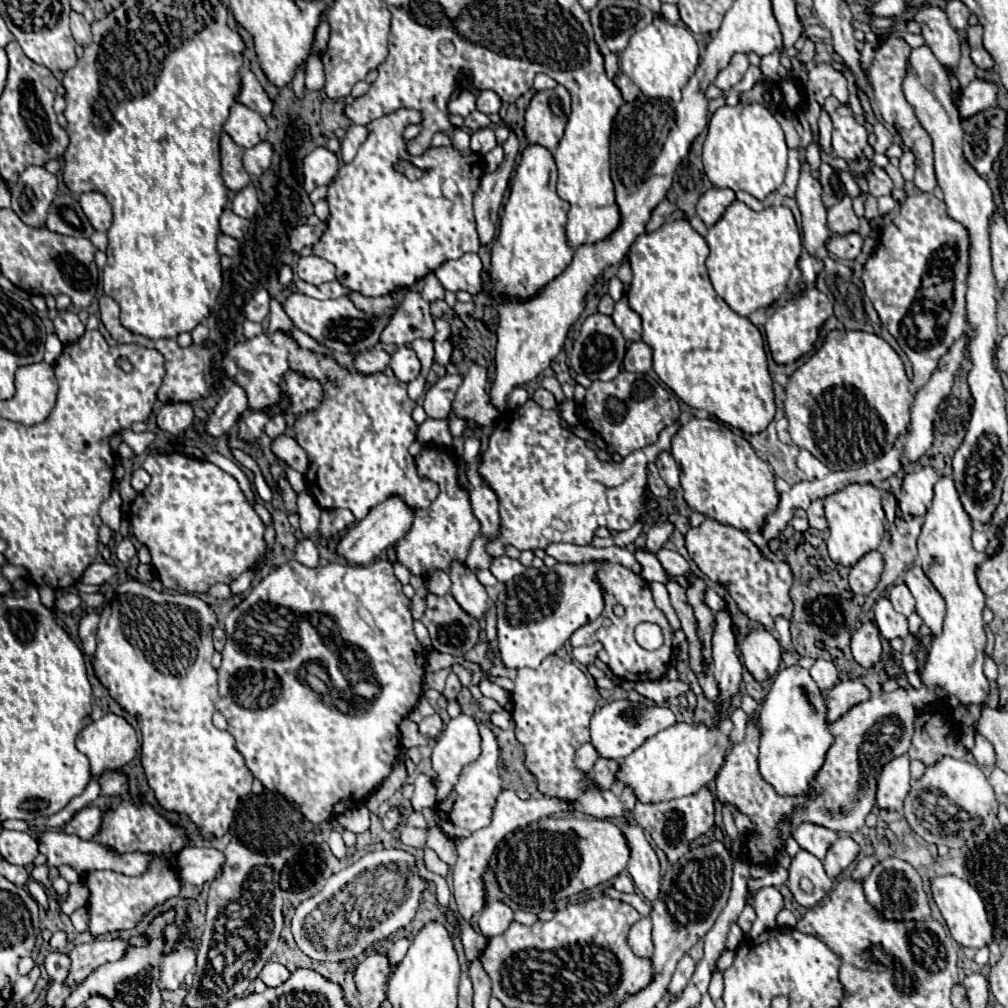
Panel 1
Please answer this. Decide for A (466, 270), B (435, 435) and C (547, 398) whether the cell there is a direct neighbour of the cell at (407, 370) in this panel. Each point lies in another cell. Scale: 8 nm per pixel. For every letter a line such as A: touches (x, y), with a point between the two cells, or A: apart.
A: apart
B: apart
C: apart

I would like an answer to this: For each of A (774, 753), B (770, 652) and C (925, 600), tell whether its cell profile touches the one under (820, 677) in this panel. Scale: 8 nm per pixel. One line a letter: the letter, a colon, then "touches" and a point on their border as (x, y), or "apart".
A: touches (815, 682)
B: apart
C: apart

